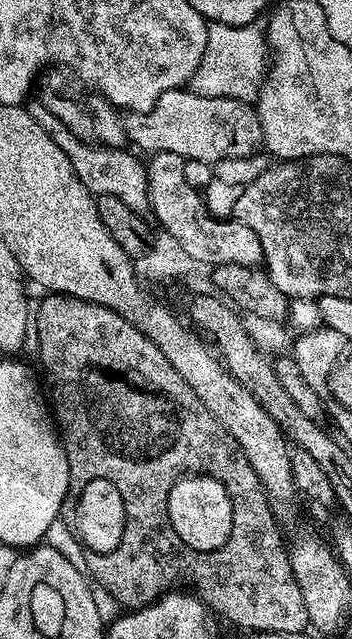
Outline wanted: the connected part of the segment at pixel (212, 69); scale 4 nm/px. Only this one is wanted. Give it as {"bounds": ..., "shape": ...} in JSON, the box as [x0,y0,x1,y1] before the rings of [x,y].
{"bounds":[190,23,270,104],"shape":[[[209,23],[206,50],[190,81],[191,91],[206,98],[234,98],[252,104],[260,96],[260,87],[270,67],[270,49],[266,32],[259,23],[231,28]]]}

